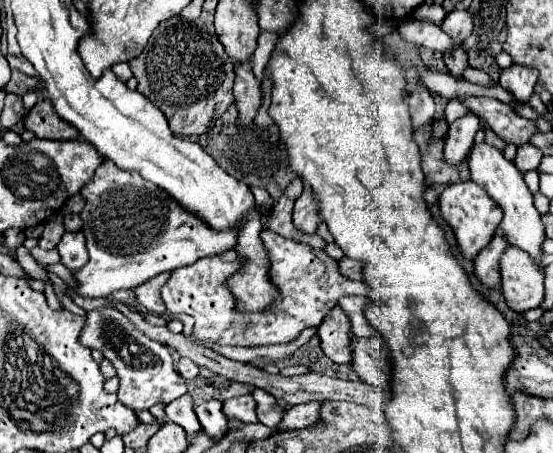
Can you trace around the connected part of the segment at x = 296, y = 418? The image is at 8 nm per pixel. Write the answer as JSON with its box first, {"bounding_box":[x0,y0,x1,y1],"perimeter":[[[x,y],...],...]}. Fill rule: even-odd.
{"bounding_box":[279,402,323,430],"perimeter":[[[305,402],[291,406],[279,424],[279,430],[293,430],[293,428],[307,428],[311,424],[317,424],[319,410],[323,402]]]}

